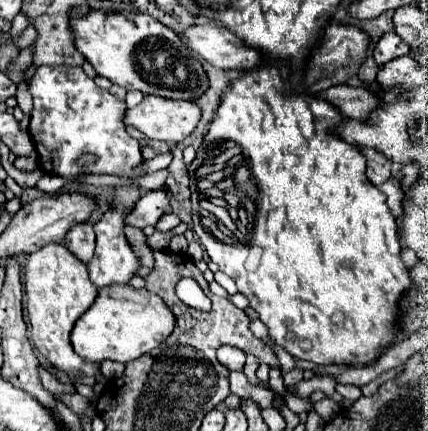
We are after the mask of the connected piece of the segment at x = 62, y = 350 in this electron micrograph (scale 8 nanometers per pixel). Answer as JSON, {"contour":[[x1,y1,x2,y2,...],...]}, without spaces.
{"contour":[[51,243,43,249,31,253,25,261,25,295,27,295,27,317,31,323,31,339,41,355,49,359,57,369,71,373,71,371,83,371,87,375,95,375,99,371,99,365,83,361,71,347,69,335,79,319,81,313,85,313,87,307,95,301,99,289,89,281,87,267,69,251,63,243]]}

